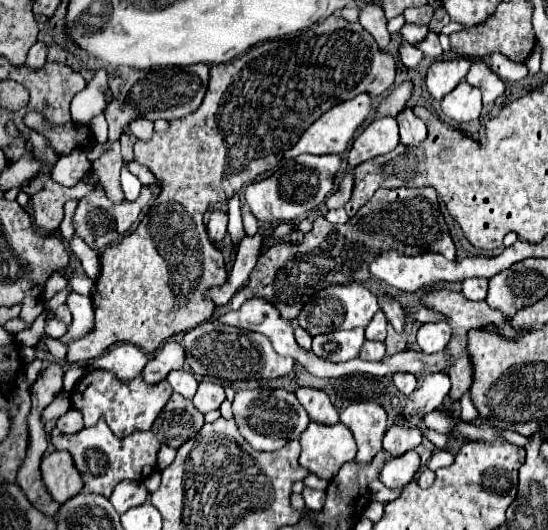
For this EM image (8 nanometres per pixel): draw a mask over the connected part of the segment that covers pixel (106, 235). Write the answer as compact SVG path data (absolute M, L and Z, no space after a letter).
M99 184L97 190L93 190L93 194L87 194L85 198L79 200L79 206L77 206L77 212L75 212L75 218L73 218L73 226L75 226L75 232L85 240L87 246L91 246L93 250L105 250L111 242L115 244L117 240L121 240L129 226L137 220L141 208L147 204L147 200L151 198L151 190L149 188L141 188L141 194L137 200L129 202L129 200L123 200L121 204L115 204L111 202L107 196L105 196L105 190L103 186Z

